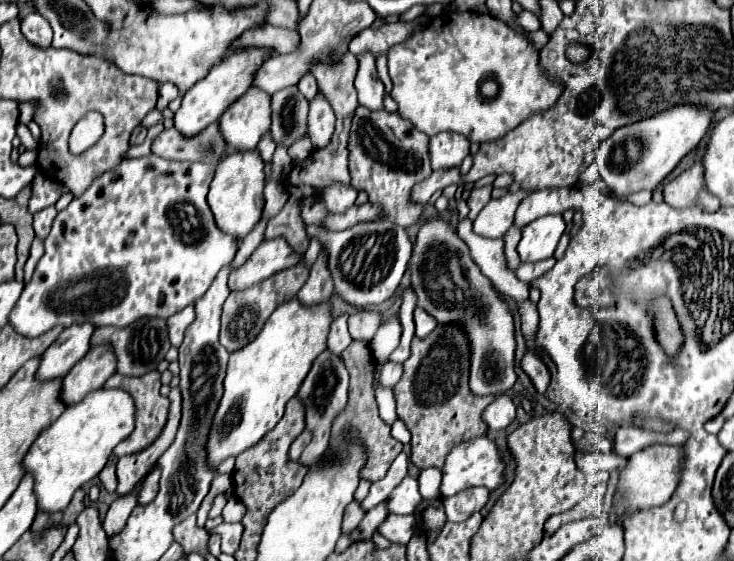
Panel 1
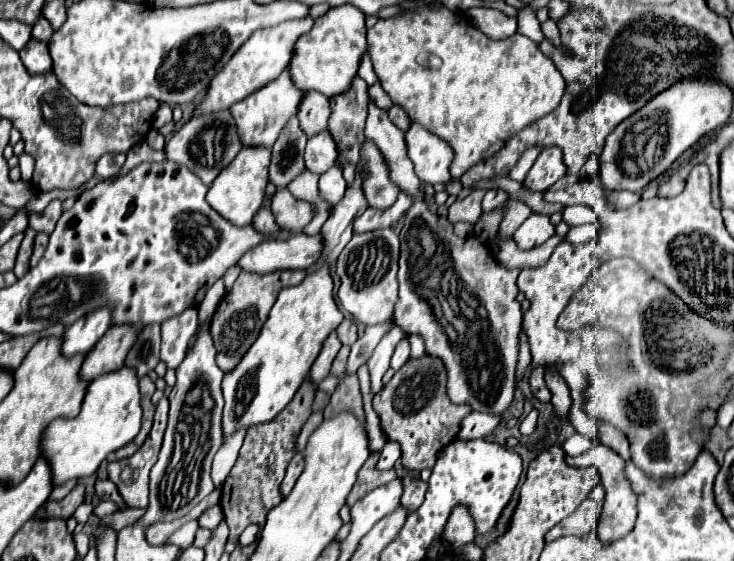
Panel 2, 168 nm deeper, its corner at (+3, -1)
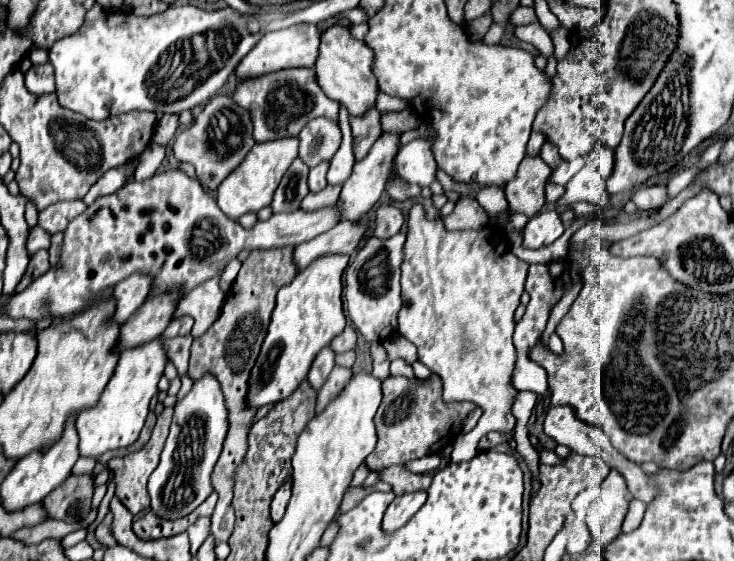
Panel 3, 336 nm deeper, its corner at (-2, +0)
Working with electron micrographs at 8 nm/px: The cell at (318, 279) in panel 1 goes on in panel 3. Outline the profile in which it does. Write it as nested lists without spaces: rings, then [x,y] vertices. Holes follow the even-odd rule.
[[[384,132],[374,146],[370,148],[368,156],[360,162],[354,164],[354,170],[350,174],[350,178],[344,182],[342,194],[340,194],[340,208],[342,208],[342,220],[360,220],[380,198],[380,194],[384,192],[386,180],[390,176],[390,168],[394,162],[394,154],[398,154],[400,150],[400,134],[392,134],[392,132]]]

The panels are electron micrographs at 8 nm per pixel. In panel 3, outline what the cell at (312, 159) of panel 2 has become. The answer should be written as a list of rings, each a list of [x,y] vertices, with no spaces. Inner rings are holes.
[[[328,162],[318,164],[318,168],[310,168],[310,176],[308,176],[310,192],[320,192],[326,186],[326,170],[328,170]]]

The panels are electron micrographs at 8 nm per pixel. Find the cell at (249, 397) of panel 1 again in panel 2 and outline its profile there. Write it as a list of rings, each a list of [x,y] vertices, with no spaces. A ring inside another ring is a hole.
[[[329,267],[307,275],[299,285],[281,289],[269,319],[263,325],[257,341],[249,347],[239,365],[223,377],[223,435],[231,437],[237,429],[273,421],[279,411],[293,399],[313,361],[317,359],[323,341],[343,321],[333,299],[333,281]]]

